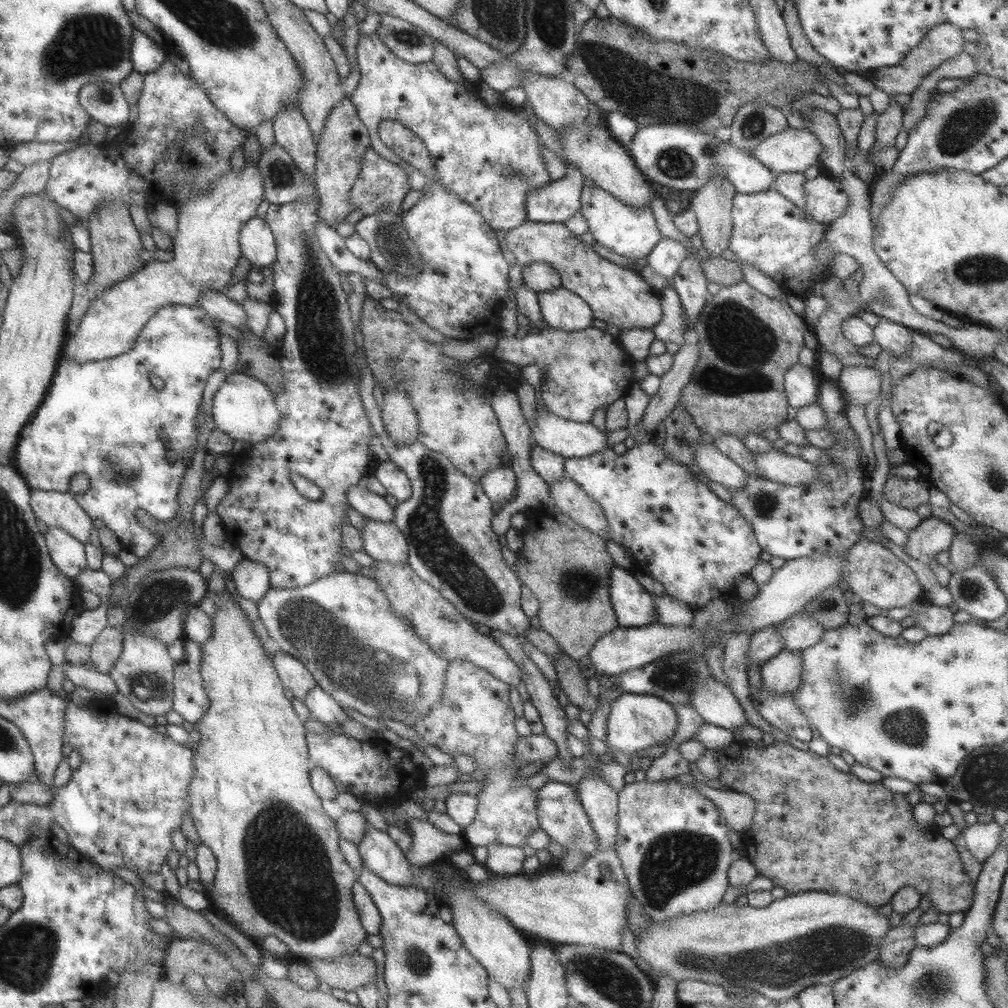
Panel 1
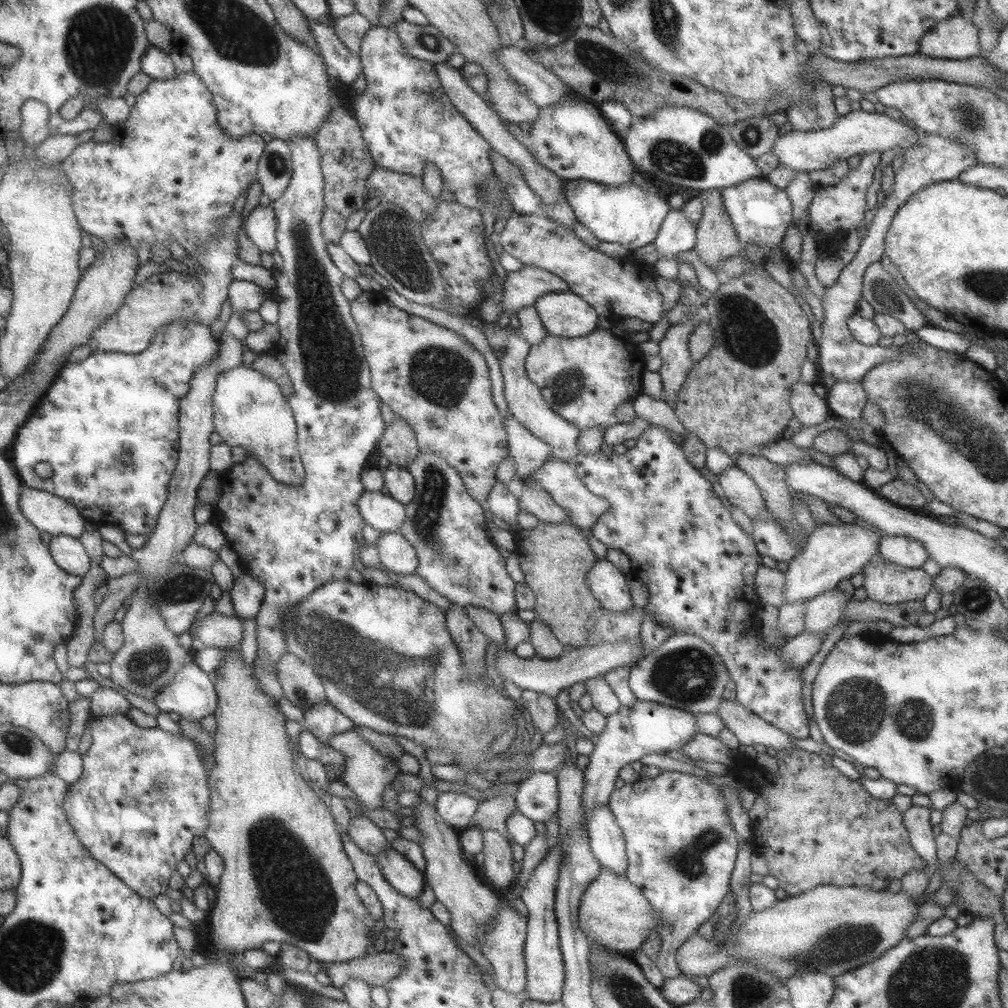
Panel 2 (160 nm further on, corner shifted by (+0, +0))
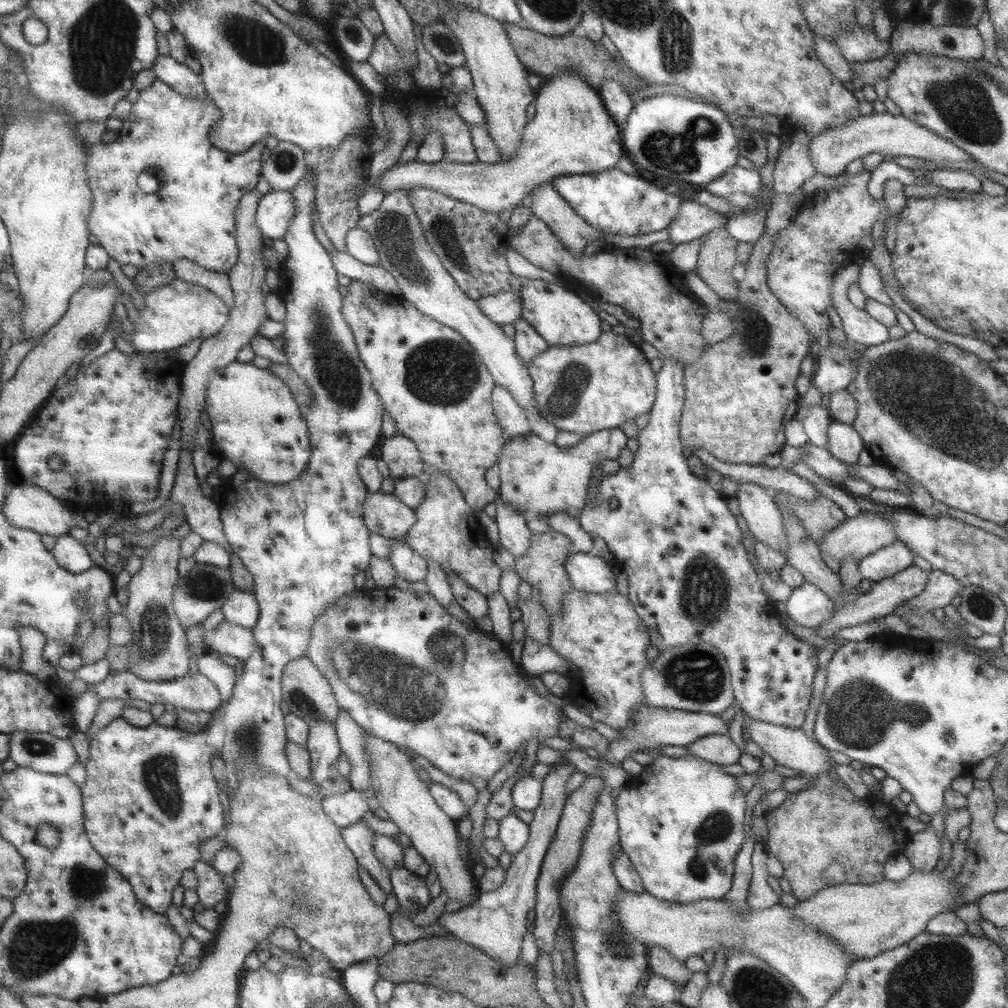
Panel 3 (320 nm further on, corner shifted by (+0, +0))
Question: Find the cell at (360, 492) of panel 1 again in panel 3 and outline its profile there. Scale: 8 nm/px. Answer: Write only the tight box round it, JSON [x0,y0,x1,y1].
[364,491,417,538]

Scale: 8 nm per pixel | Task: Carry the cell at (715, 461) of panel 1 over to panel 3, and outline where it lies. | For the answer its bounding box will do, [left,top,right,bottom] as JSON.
[735,483,789,562]

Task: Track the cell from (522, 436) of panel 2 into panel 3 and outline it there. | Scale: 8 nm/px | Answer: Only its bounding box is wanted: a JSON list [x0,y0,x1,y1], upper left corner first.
[491,384,532,438]

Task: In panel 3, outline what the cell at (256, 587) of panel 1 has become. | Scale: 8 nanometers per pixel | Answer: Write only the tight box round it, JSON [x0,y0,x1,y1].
[221,589,259,629]

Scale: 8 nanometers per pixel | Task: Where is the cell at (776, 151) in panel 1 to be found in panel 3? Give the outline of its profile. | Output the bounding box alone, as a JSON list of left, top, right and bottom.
[809,111,986,178]

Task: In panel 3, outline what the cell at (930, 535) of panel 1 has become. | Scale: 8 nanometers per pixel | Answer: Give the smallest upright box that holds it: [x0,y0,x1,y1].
[859,540,913,584]

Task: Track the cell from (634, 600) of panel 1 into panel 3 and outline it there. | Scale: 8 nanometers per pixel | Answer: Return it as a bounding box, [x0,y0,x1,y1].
[565,552,616,594]

